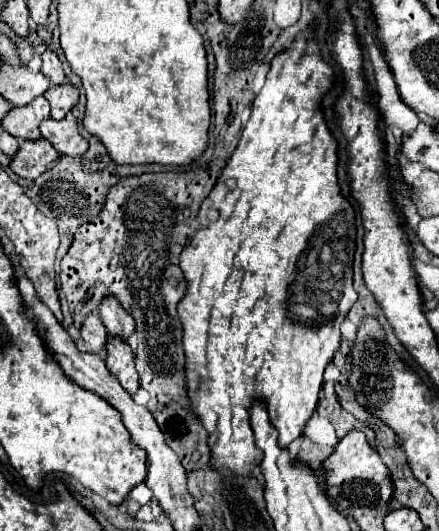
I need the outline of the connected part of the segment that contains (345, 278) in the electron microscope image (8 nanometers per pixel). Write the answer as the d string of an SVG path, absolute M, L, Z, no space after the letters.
M312 28L308 32L302 32L292 48L280 52L278 56L272 58L270 70L266 74L266 82L262 90L256 94L254 104L252 104L252 114L242 130L242 138L222 170L222 176L218 178L216 186L204 200L200 210L218 210L218 218L210 220L208 216L200 216L192 222L190 232L188 232L188 242L180 254L180 268L184 272L186 280L186 294L178 302L178 316L182 322L182 344L184 344L184 354L186 354L186 366L184 366L184 382L186 382L186 394L190 398L194 414L200 418L202 426L208 432L208 448L210 448L210 466L212 468L228 468L236 476L250 478L252 470L260 466L262 462L262 452L258 452L254 444L254 432L250 426L250 414L248 410L256 402L264 402L266 410L270 414L270 424L278 430L278 444L280 448L288 448L290 442L300 438L304 434L306 422L312 418L318 402L318 392L322 388L322 376L326 366L332 362L334 354L340 348L340 324L346 320L348 310L356 302L356 290L352 288L352 260L354 260L354 250L356 250L356 228L354 228L354 208L350 206L348 200L342 198L338 182L336 182L336 150L338 144L332 138L322 110L320 110L320 98L322 94L328 92L328 88L334 84L334 70L332 66L322 60L318 42L312 34Z

